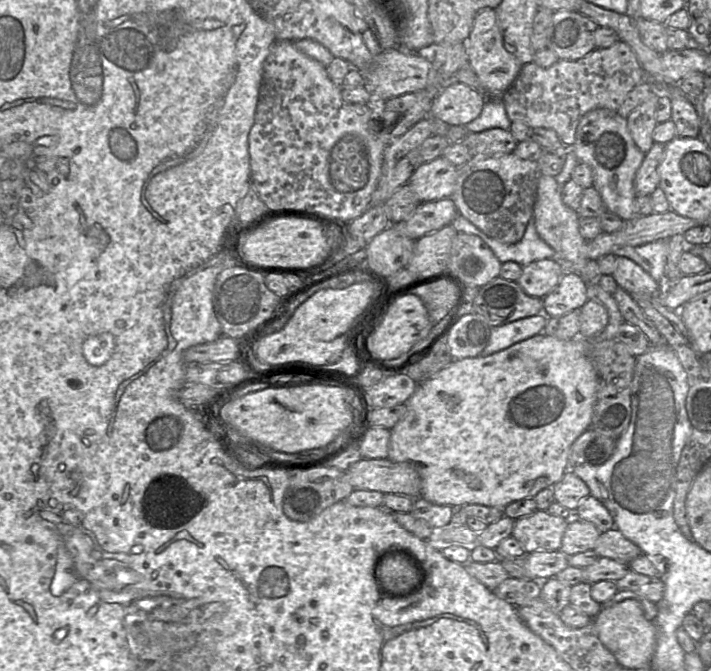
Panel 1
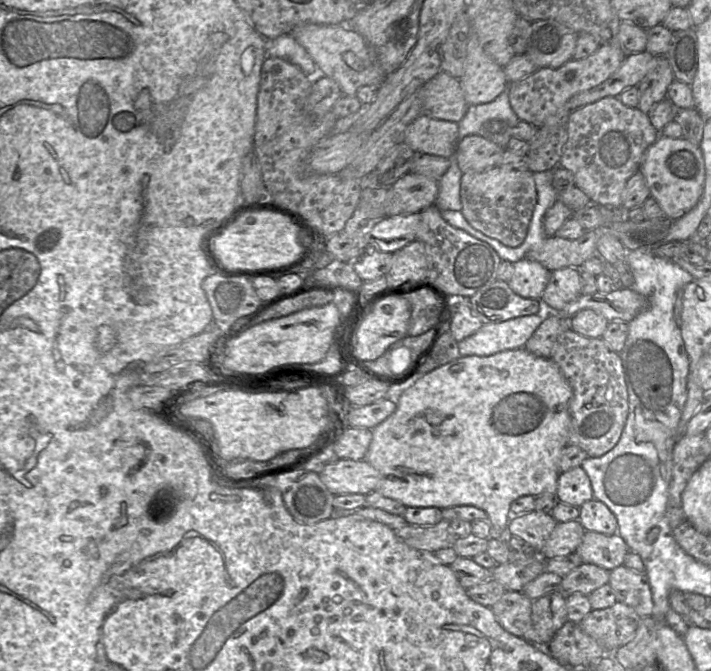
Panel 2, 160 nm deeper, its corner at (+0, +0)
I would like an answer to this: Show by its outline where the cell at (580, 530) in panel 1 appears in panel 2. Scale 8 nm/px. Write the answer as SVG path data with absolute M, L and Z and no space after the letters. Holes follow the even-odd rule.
M579 520L559 522L540 551L534 551L543 559L574 553L582 542L585 529Z

